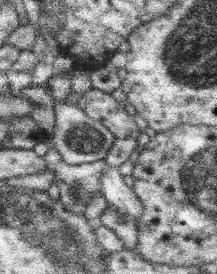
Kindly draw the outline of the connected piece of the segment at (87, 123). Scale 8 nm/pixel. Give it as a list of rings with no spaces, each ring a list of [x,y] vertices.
[[[52,102],[54,112],[53,132],[50,142],[67,164],[83,164],[101,160],[116,139],[99,121],[89,118],[78,106]]]

